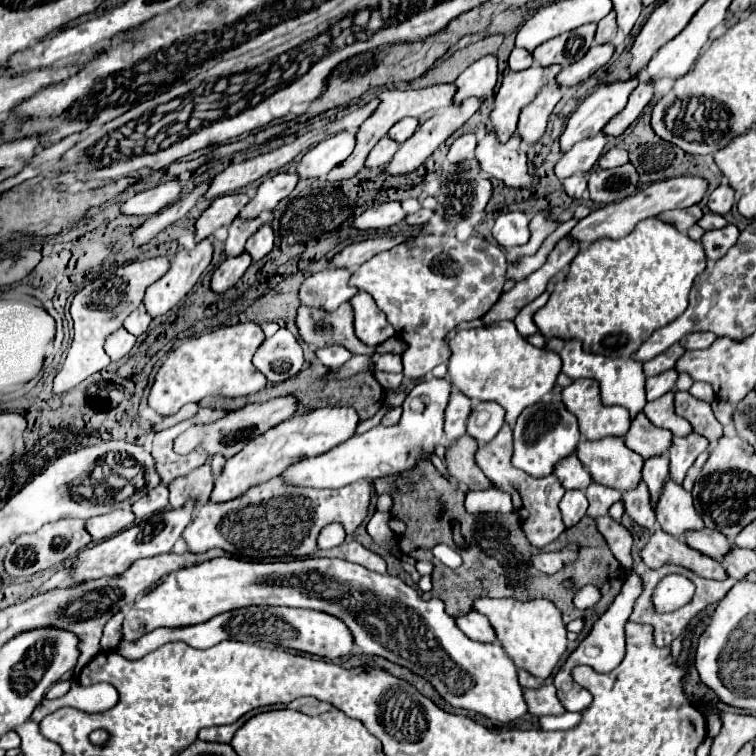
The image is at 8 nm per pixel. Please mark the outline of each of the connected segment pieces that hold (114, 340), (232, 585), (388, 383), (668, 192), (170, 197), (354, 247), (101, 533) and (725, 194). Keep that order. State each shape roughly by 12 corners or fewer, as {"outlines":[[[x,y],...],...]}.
{"outlines":[[[119,329],[105,341],[111,361],[121,361],[137,337]],[[217,557],[167,575],[123,641],[249,605],[341,619],[453,707],[527,713],[501,645],[341,559]],[[371,373],[385,389],[395,391],[403,383],[403,373]],[[701,177],[653,183],[579,219],[567,239],[621,239],[673,207],[703,199]],[[179,179],[129,197],[125,215],[155,215],[175,203]],[[384,234],[355,241],[331,259],[333,267],[357,269],[406,238]],[[129,509],[87,519],[85,527],[95,541],[103,541],[131,527]],[[719,185],[709,197],[709,209],[719,215],[729,213],[735,191]]]}

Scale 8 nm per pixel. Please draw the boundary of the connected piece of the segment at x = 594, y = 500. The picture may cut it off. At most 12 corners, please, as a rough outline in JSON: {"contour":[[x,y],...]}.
{"contour":[[591,483],[587,489],[589,517],[607,515],[621,499],[619,491]]}

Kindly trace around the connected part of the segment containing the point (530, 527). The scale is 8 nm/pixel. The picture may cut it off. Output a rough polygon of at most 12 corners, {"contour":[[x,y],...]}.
{"contour":[[505,423],[479,447],[483,473],[512,496],[523,531],[543,549],[563,533],[555,475],[535,479],[511,465]]}

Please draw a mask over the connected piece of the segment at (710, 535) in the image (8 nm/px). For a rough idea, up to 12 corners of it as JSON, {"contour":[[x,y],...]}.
{"contour":[[711,529],[693,531],[687,545],[723,559],[735,543]]}

